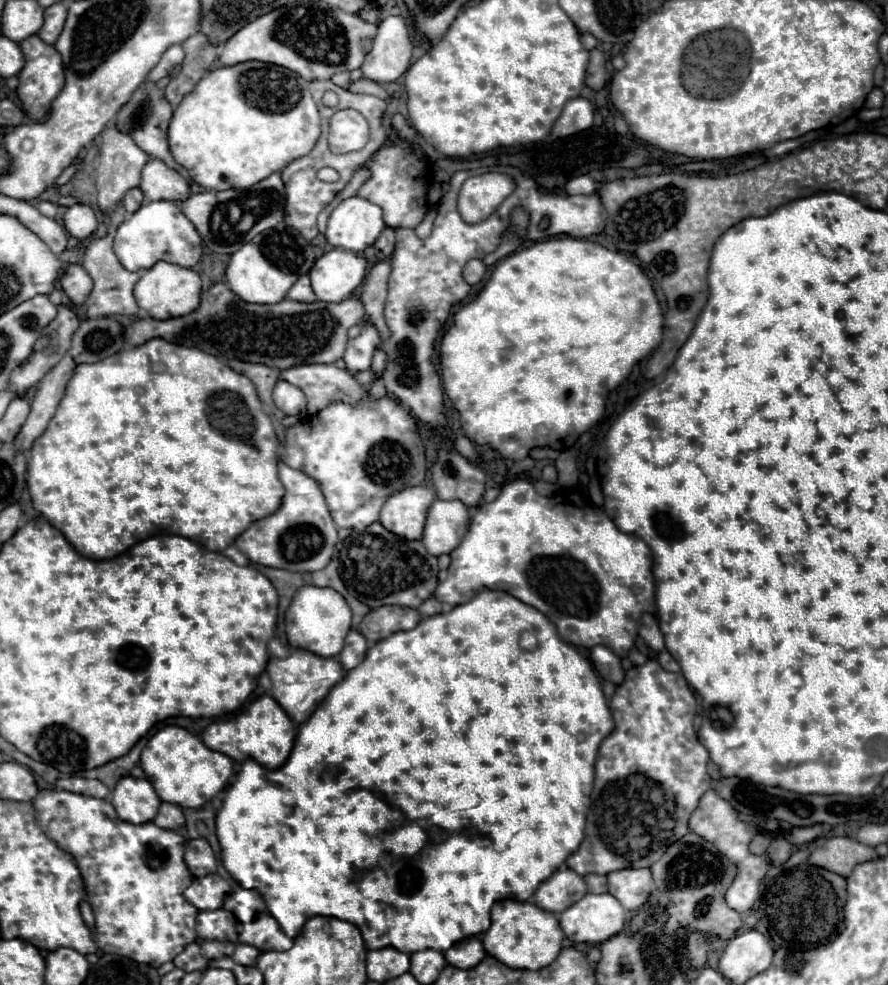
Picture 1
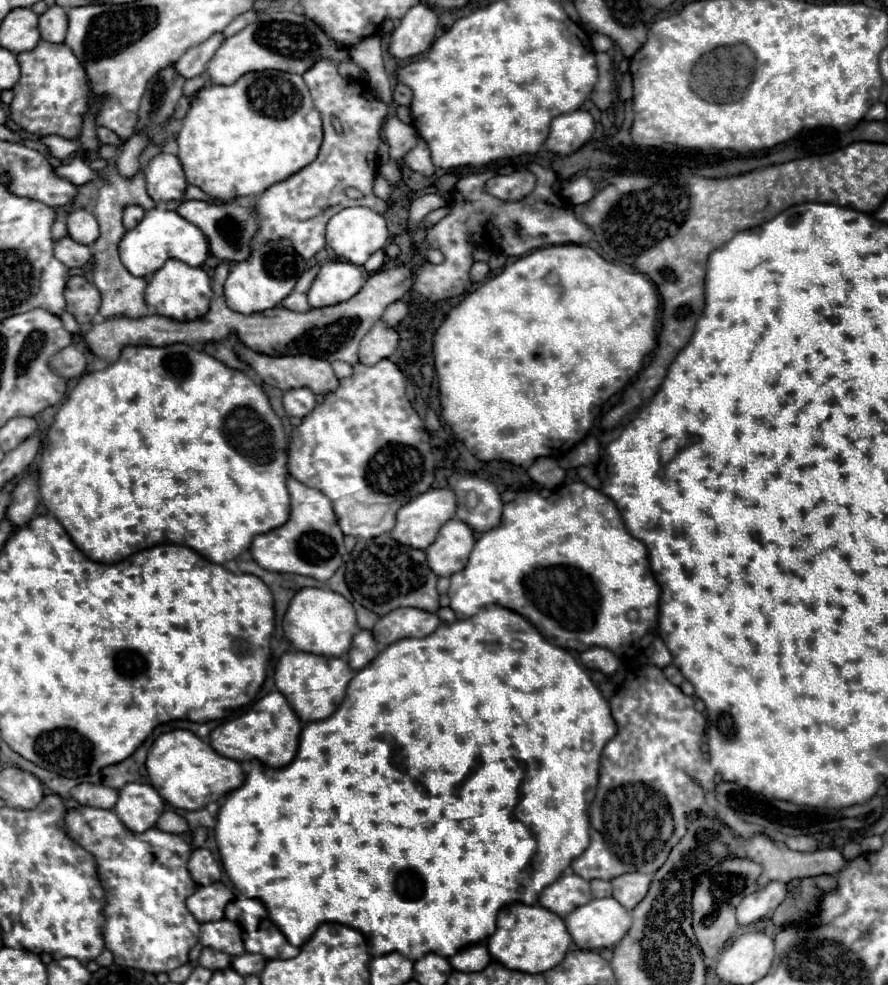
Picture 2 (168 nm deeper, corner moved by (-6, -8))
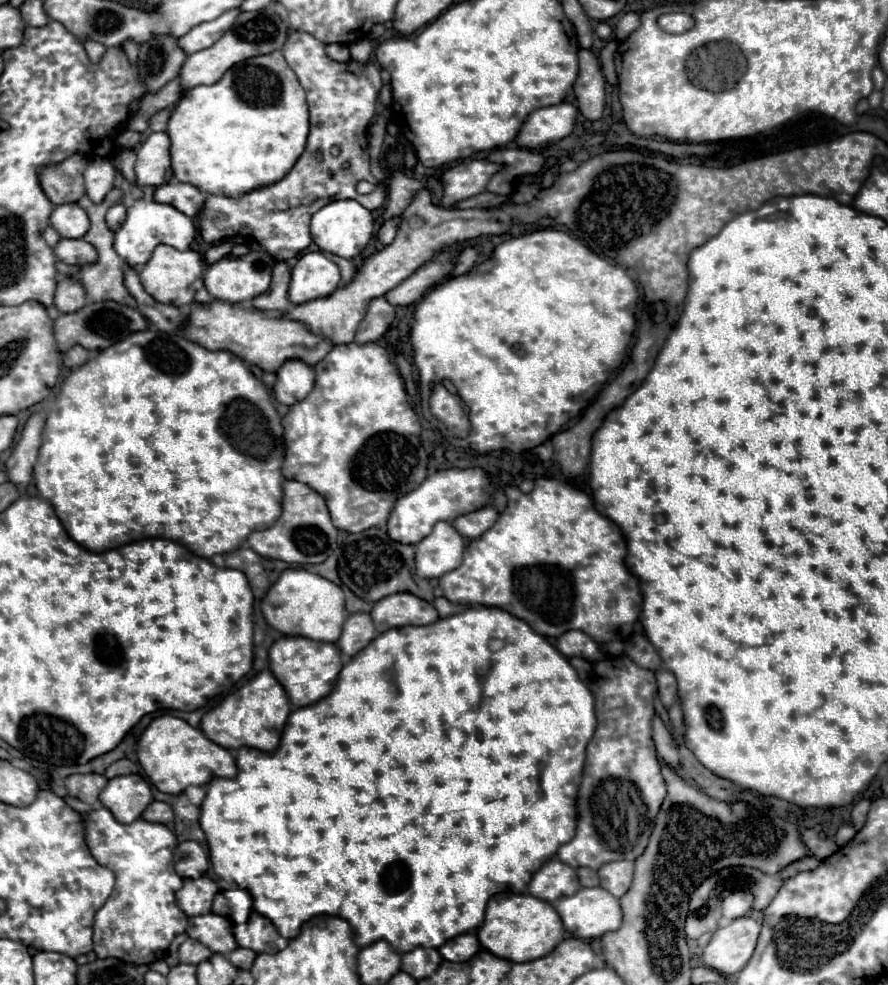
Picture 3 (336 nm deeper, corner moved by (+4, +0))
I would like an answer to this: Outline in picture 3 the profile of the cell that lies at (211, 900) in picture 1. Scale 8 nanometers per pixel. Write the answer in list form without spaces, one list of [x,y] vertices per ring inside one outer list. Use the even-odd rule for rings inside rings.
[[[202,875],[200,879],[184,879],[184,887],[176,893],[176,901],[188,917],[194,917],[210,913],[216,893],[218,885],[208,875]]]

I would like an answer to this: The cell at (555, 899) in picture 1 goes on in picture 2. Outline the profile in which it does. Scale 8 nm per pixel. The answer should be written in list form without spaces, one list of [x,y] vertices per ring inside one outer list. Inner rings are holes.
[[[566,873],[542,891],[540,905],[560,917],[566,917],[572,909],[586,905],[590,899],[590,883],[574,873]]]

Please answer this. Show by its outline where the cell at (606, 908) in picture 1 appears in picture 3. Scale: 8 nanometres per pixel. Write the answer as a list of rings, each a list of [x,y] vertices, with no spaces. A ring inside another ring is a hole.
[[[590,887],[590,889],[580,889],[578,893],[570,895],[570,897],[560,897],[554,903],[554,909],[558,911],[558,915],[562,917],[564,927],[580,937],[580,939],[596,939],[602,937],[608,931],[614,931],[622,925],[622,911],[620,911],[620,901],[610,895],[606,889],[602,887]]]

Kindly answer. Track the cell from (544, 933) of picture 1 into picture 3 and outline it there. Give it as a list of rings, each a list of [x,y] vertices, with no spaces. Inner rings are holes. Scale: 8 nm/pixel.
[[[498,893],[488,901],[484,925],[478,929],[478,939],[496,957],[506,957],[514,963],[534,961],[550,953],[564,939],[564,925],[554,907],[546,901],[524,893]]]

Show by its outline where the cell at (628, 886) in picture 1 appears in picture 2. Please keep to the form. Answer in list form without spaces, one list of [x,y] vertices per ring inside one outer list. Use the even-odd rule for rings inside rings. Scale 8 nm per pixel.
[[[626,873],[624,877],[616,877],[616,881],[612,881],[614,899],[628,911],[632,911],[646,897],[650,883],[652,875],[644,873]]]

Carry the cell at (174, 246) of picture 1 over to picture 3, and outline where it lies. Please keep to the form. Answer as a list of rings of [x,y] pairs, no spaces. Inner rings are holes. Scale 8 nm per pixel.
[[[138,199],[136,205],[132,205],[128,209],[126,221],[122,223],[118,233],[114,235],[114,249],[128,265],[136,267],[136,265],[144,265],[150,259],[150,253],[154,251],[156,245],[164,243],[164,245],[170,245],[174,249],[188,249],[194,235],[196,235],[194,221],[190,217],[186,217],[184,213],[180,213],[178,209],[174,209],[172,205]]]

